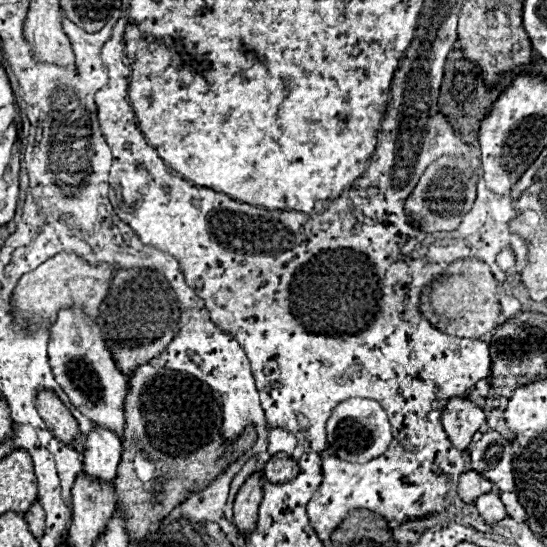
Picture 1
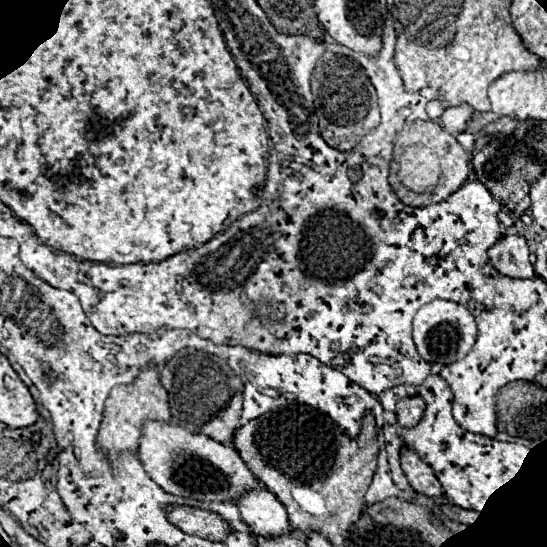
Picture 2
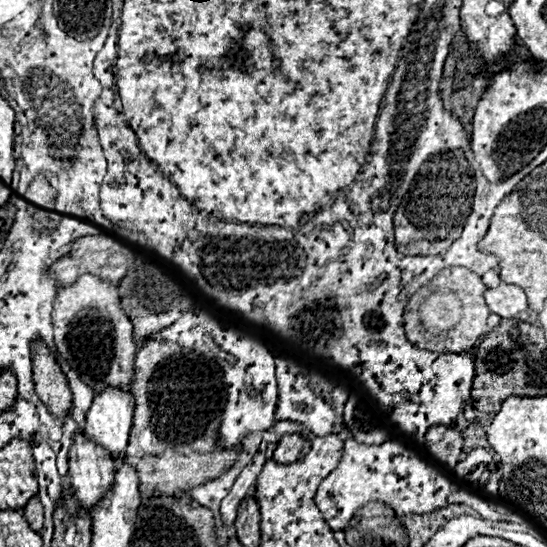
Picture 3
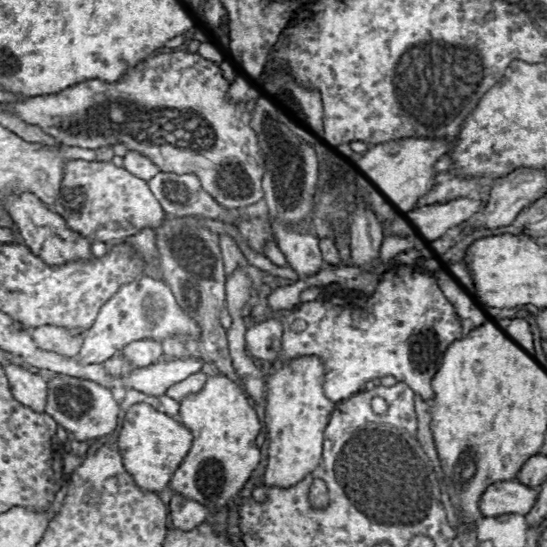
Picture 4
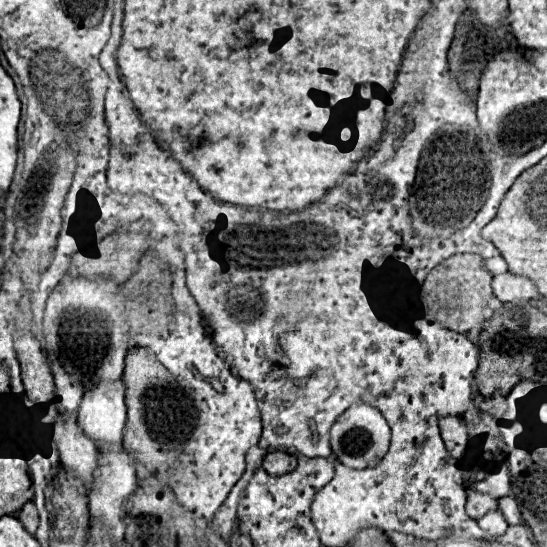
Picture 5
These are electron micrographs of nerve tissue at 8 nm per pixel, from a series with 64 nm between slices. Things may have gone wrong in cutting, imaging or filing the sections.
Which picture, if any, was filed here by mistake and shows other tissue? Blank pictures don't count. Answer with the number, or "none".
4

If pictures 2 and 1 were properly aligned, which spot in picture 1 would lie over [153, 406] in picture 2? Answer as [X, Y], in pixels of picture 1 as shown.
[95, 288]

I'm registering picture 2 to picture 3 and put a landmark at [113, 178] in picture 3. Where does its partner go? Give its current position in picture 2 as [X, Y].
[89, 301]

